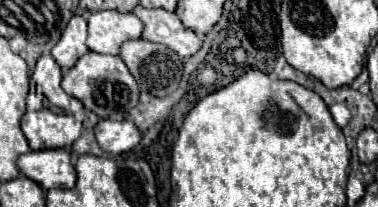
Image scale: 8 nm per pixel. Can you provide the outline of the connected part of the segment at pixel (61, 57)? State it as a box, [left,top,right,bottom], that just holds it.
[51,16,89,70]

